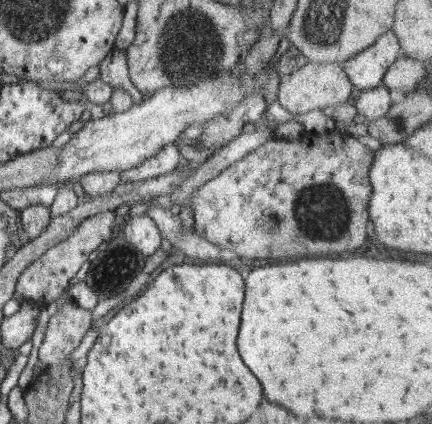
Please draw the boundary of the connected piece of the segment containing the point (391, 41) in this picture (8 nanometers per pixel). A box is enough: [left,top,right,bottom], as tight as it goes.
[342,31,402,92]

